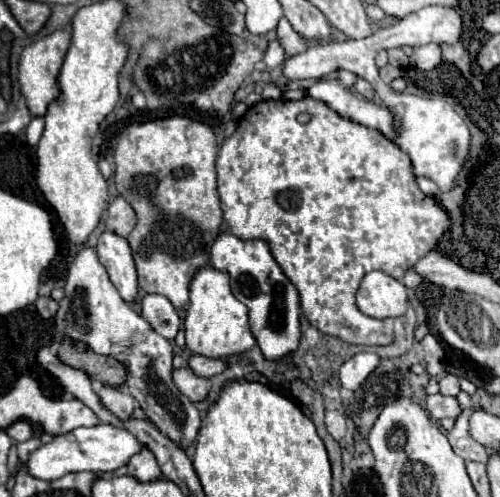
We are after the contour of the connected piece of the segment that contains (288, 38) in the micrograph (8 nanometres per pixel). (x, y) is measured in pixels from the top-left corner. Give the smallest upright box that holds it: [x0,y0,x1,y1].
[276,18,312,56]

